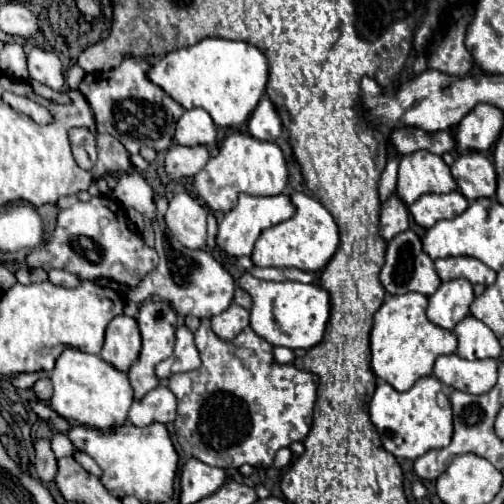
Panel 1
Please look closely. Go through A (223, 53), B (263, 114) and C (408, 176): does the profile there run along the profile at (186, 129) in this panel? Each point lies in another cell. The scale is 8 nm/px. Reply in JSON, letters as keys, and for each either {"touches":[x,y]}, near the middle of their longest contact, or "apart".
{"A":{"touches":[208,114]},"B":"apart","C":"apart"}

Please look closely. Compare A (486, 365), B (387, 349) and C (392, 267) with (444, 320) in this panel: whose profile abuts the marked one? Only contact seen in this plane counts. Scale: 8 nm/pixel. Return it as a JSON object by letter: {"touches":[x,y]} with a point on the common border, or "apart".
{"A":"apart","B":{"touches":[433,322]},"C":{"touches":[435,290]}}

